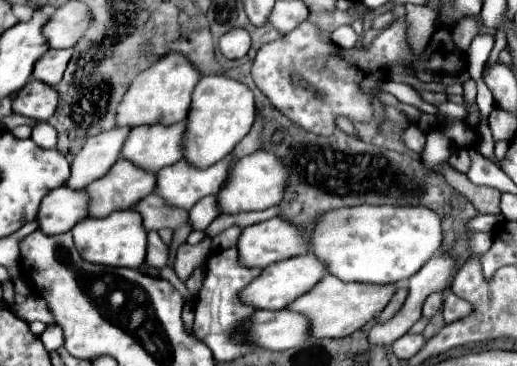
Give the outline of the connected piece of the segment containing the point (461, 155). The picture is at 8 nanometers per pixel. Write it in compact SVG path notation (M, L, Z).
M457 149L449 157L449 165L455 167L457 171L461 171L461 173L467 173L469 171L469 155L467 155L467 149Z

